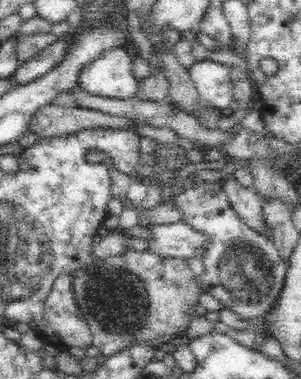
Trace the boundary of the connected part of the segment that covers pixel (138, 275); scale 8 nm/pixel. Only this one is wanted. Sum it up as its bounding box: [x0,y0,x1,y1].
[71,249,201,358]

